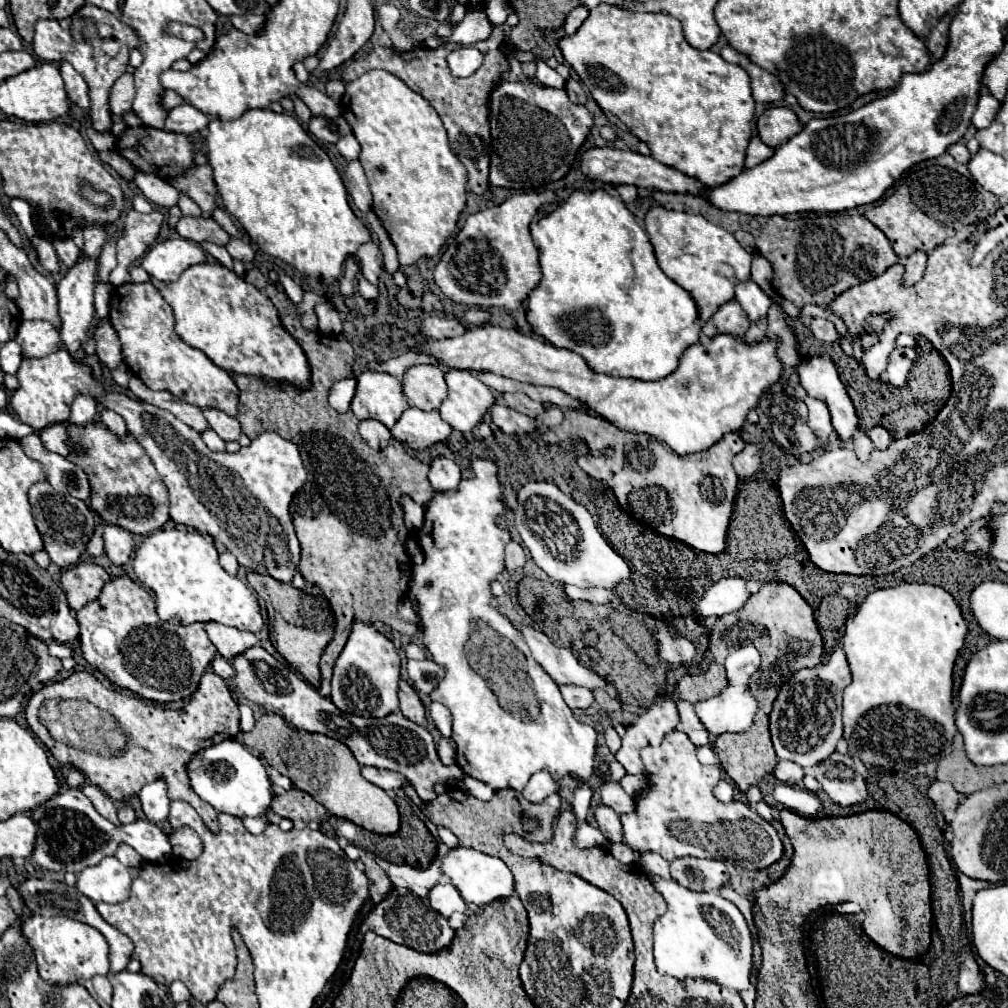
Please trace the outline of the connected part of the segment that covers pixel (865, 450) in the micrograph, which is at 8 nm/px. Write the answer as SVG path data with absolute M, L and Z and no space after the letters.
M857 435L857 437L853 439L853 449L855 449L855 453L857 453L859 459L865 459L865 457L869 457L869 453L871 453L875 447L873 447L873 443L871 443L867 437Z

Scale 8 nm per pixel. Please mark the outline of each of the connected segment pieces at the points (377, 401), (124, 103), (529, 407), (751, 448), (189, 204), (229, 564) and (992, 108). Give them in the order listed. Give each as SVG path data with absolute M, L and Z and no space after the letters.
M365 371L357 377L351 411L359 421L377 419L391 429L407 407L409 405L401 393L401 381L393 375Z
M123 73L115 85L111 87L111 95L109 95L109 107L115 115L125 113L131 109L133 103L133 75Z
M505 393L503 399L511 409L515 409L515 411L527 415L527 417L533 417L533 419L539 417L545 411L545 407L541 403L529 399L525 393Z
M747 445L739 455L735 455L733 467L735 467L735 473L739 475L739 479L747 479L747 477L755 475L761 467L759 449L755 445Z
M181 195L179 209L181 209L183 217L201 217L201 209L199 209L199 207L197 207L197 203L195 203L195 201L191 201L187 195Z
M229 551L219 553L219 563L221 563L221 567L223 567L227 573L231 573L231 575L235 575L235 573L237 573L237 569L239 569L237 559L235 559Z
M983 95L983 97L979 99L979 103L977 103L977 111L975 111L973 119L971 119L973 125L975 125L977 129L989 127L991 121L995 119L999 107L1001 107L1001 103L999 103L993 95Z

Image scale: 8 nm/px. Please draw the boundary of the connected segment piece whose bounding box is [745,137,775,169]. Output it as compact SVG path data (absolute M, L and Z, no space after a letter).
M753 137L753 139L749 141L747 153L745 153L745 167L747 167L747 169L755 167L755 165L761 163L763 159L769 159L769 157L773 155L773 151L775 151L775 149L767 147L759 137Z

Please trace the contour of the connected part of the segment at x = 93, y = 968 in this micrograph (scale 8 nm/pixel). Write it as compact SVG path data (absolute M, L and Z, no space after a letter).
M35 915L21 923L21 931L35 949L39 975L49 983L77 983L79 979L91 979L95 975L109 973L109 947L103 935L85 923L75 919L59 917L41 917Z

